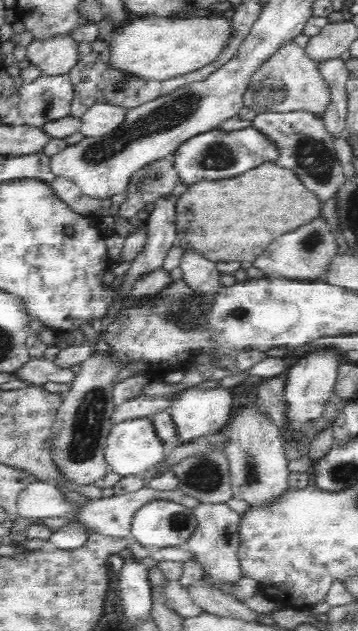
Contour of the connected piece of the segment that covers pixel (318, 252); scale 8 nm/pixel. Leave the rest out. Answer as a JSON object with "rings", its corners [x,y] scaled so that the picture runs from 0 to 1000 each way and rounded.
{"rings":[[[894,342],[880,345],[869,353],[852,355],[807,368],[799,374],[782,374],[771,377],[726,406],[715,406],[715,412],[707,415],[707,422],[726,425],[737,431],[743,439],[754,441],[793,441],[824,445],[899,445],[913,429],[913,422],[922,418],[930,406],[939,406],[939,372],[927,369],[922,357],[911,353],[905,344]]]}

